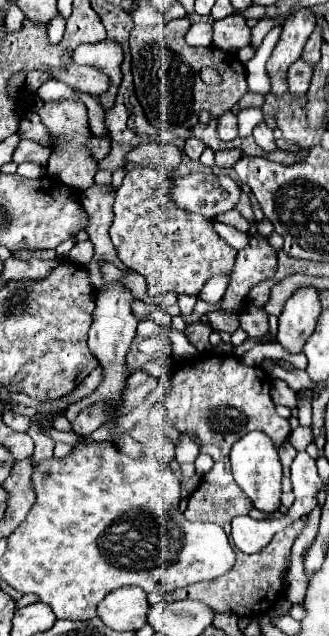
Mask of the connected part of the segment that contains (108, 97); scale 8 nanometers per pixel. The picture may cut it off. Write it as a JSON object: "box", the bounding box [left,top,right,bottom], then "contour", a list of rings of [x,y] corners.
{"box":[74,38,124,110],"contour":[[[106,38],[102,42],[96,42],[96,44],[80,44],[74,50],[74,62],[76,64],[94,66],[96,70],[104,72],[110,80],[108,92],[96,94],[96,100],[102,106],[102,110],[112,108],[112,104],[116,100],[116,92],[118,92],[120,80],[122,80],[122,74],[120,74],[122,60],[124,60],[124,56],[122,56],[120,44],[110,40],[110,38]]]}

